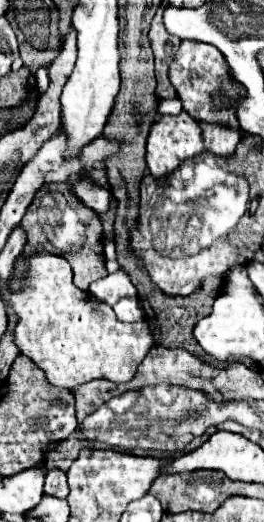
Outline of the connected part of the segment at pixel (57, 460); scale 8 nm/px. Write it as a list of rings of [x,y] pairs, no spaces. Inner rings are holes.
[[[72,433],[68,439],[64,439],[62,443],[58,443],[58,447],[54,451],[50,451],[46,455],[46,469],[60,469],[60,471],[68,471],[72,461],[78,457],[78,451],[82,447],[88,447],[88,441],[80,435],[80,433]]]

